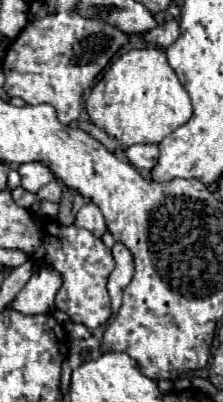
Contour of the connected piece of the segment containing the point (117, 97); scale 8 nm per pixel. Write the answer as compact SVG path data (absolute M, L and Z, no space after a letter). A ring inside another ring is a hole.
M144 47L124 53L108 69L108 73L92 89L86 101L86 111L94 125L118 139L124 147L132 147L160 143L174 129L188 123L192 117L192 103L174 69L168 65L164 51Z

